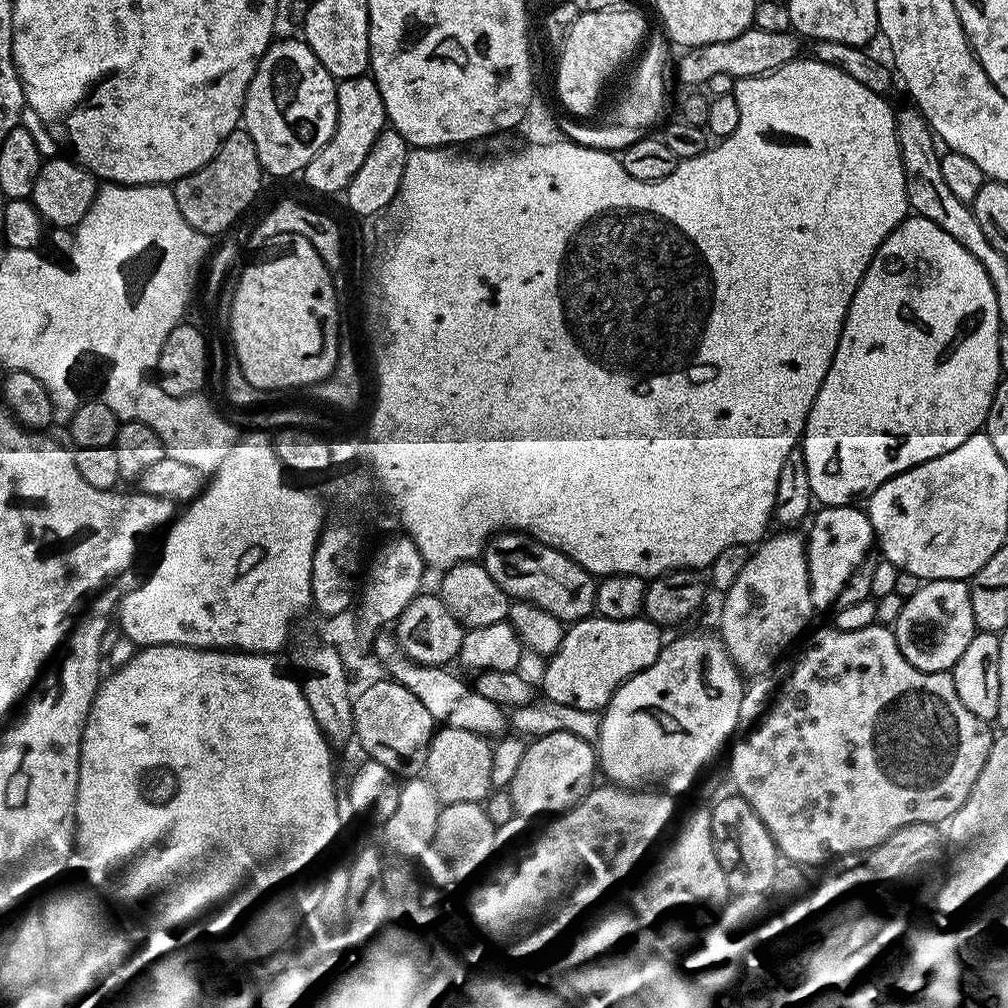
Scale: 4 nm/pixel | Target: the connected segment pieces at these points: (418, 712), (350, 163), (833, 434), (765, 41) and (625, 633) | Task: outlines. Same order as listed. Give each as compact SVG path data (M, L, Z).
M385 678L373 684L352 705L356 723L354 732L360 735L358 744L362 752L368 755L367 759L371 763L386 766L386 770L405 782L411 782L415 776L423 777L424 767L430 758L430 746L434 746L438 723L419 695L405 683Z
M365 74L358 78L339 81L336 85L336 105L338 114L336 115L334 134L328 139L326 146L322 150L318 150L318 154L314 154L314 158L310 158L310 162L304 167L302 173L302 179L316 192L343 193L347 189L348 183L354 178L354 174L358 174L358 170L361 169L366 154L370 154L370 146L374 146L378 134L382 134L382 130L388 124L388 115L386 106L382 102L382 94L371 75Z
M915 214L909 215L897 224L896 228L889 233L888 237L882 241L879 250L876 252L874 258L870 258L870 262L864 264L863 270L860 271L860 277L857 278L856 283L852 286L852 293L848 299L848 305L844 311L844 317L840 319L840 329L836 335L834 342L834 350L830 354L830 362L826 366L826 374L822 378L822 382L818 386L818 394L814 398L814 402L808 411L808 418L806 421L806 439L808 442L808 492L811 495L816 495L816 500L820 506L836 506L841 503L840 495L843 492L848 492L851 488L860 488L859 490L867 490L873 488L875 484L881 484L883 480L889 480L892 476L902 474L906 470L910 470L914 466L918 466L922 462L930 462L930 458L938 458L942 454L950 454L950 450L954 450L957 446L962 446L962 442L966 442L966 438L970 438L974 433L981 431L988 417L990 410L990 402L992 395L996 389L997 384L1002 379L1000 371L1000 359L998 358L998 342L1002 335L1000 326L1000 315L998 314L997 299L994 298L994 286L990 282L990 278L986 274L986 270L982 266L982 262L978 262L978 258L974 258L974 254L970 254L958 242L954 242L954 238L950 238L950 234L946 234L946 230L942 230L938 226L934 226L934 222L930 222L925 216L918 216Z
M753 26L738 34L738 38L687 49L683 53L684 57L676 64L676 76L684 84L705 83L705 85L723 76L728 78L766 76L769 72L778 70L783 64L797 59L801 55L800 43L801 37L791 31L775 32Z
M597 618L580 628L571 629L566 636L564 657L551 669L552 696L556 699L555 703L560 706L583 708L590 712L611 709L620 695L640 677L652 671L654 665L666 654L664 632L665 625L647 618L630 622Z

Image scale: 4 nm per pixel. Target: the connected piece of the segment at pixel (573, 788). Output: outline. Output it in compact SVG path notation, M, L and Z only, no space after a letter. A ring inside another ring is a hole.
M555 730L543 734L545 736L537 744L532 742L527 745L510 789L517 813L535 824L557 820L573 812L586 798L598 775L597 757L577 736Z

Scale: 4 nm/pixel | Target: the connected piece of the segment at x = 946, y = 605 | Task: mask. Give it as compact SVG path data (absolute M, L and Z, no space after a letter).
M929 580L921 583L918 594L905 599L902 614L898 614L894 627L900 652L910 666L923 672L951 670L978 631L970 606L969 581Z

